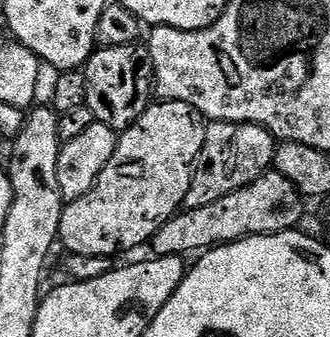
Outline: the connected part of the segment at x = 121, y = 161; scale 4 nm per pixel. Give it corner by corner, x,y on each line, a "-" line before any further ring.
160,100
148,105
148,109
137,118
132,125
123,129
119,133
116,141
116,149
114,150
114,158
110,158
110,162
106,162
106,170
102,170
102,174
98,174
98,182
94,182
94,186
82,198
70,200
65,203
64,213
60,219
59,243
64,244
65,253
73,256
106,256
116,258
119,252
128,252
131,248
136,248
139,244
147,245
151,241
154,233
172,216
184,208
184,199
186,198
186,190
190,190
190,182
192,175
196,172
196,163
202,154
202,142
204,141
204,129
206,121
204,115
198,110
194,110
194,106
190,106
186,102
178,102
177,100

